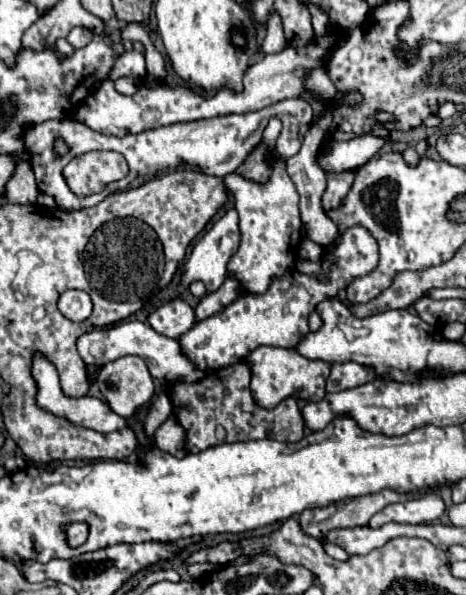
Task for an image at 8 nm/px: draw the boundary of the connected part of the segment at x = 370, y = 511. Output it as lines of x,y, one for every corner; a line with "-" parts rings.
383,490
379,494
373,496
361,496
361,498
349,498
349,500
341,500
341,504
331,504
329,508
311,508
305,510
299,516
299,524
303,534
323,540
327,536
329,530
335,528
355,528
355,526
365,526
369,522
369,518
379,512
381,508
385,508
387,504
393,502
401,502
401,500
411,500
415,496
423,496
427,492
421,494
399,494
393,490

